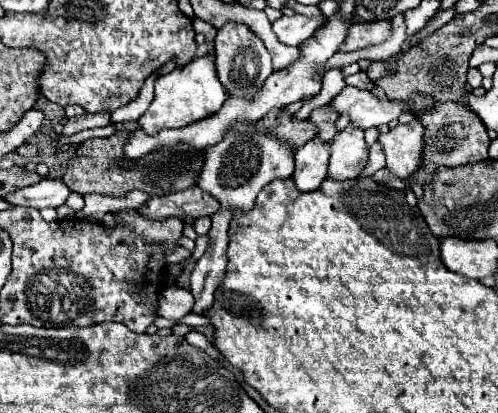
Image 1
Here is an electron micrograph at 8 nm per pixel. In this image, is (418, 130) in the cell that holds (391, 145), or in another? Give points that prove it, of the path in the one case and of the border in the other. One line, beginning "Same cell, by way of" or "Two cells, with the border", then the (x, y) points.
Same cell, by way of (405, 145)

